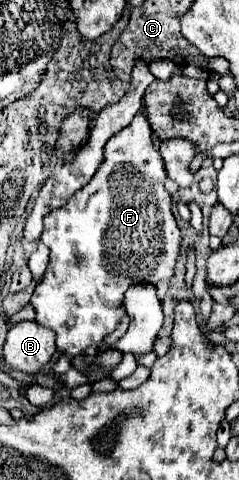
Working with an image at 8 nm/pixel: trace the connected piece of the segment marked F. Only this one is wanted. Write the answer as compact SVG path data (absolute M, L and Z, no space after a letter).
M142 108L124 130L106 142L104 160L92 180L80 188L66 206L46 214L42 242L50 250L50 262L42 282L30 298L30 304L36 310L36 322L56 332L56 350L60 352L54 362L56 374L66 374L72 368L74 356L82 356L90 346L100 346L104 338L116 330L126 314L126 308L122 308L122 296L130 284L142 284L142 280L158 284L160 280L172 278L182 234L172 212L172 196L164 184L164 160L152 144L152 130Z

